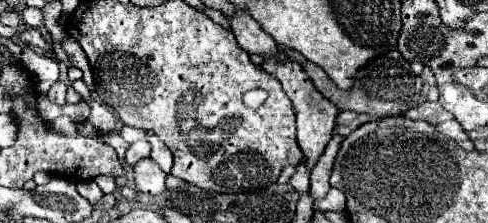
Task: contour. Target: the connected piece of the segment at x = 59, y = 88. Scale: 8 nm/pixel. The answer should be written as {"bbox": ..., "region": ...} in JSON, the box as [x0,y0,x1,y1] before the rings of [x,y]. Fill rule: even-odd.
{"bbox":[47,80,67,106],"region":[[[57,80],[57,82],[51,86],[51,90],[47,92],[47,96],[49,96],[53,102],[57,102],[59,106],[63,106],[63,104],[65,104],[65,92],[67,92],[67,86],[65,86],[65,82]]]}

